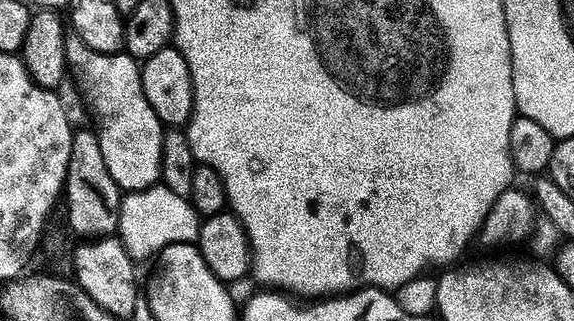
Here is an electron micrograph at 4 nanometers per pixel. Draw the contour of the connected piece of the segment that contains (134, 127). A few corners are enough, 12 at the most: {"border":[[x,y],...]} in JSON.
{"border":[[66,34],[68,70],[122,192],[161,180],[140,62]]}

